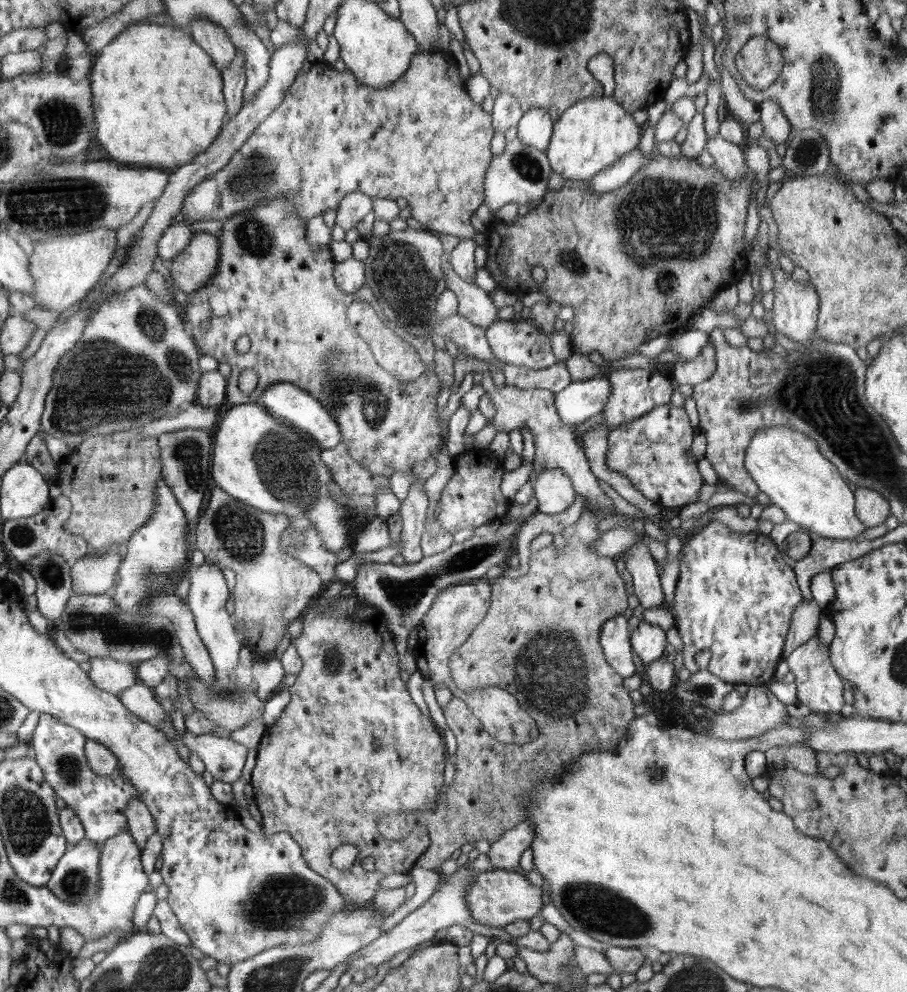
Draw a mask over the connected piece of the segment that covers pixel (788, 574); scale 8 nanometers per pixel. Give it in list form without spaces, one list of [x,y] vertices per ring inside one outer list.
[[[717,520],[693,528],[681,538],[679,578],[675,584],[675,628],[683,642],[683,666],[689,674],[705,668],[709,674],[733,686],[767,686],[783,654],[783,642],[791,626],[791,614],[803,600],[793,568],[779,554],[779,548],[761,532],[735,532]]]

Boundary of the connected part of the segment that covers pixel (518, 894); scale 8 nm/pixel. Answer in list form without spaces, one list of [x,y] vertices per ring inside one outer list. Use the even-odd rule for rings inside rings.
[[[491,870],[491,872],[479,872],[475,880],[471,882],[471,888],[467,888],[465,902],[469,908],[469,916],[475,924],[487,926],[487,928],[505,928],[511,922],[517,920],[531,920],[539,910],[545,906],[545,890],[529,884],[529,880],[517,872],[505,872],[505,870]]]

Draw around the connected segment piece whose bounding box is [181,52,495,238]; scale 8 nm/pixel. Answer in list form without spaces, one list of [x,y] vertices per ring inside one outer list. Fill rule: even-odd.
[[[417,52],[409,70],[387,88],[371,88],[351,76],[349,70],[335,72],[315,58],[307,72],[301,70],[295,76],[281,106],[255,128],[227,166],[185,196],[181,214],[193,222],[225,222],[237,212],[255,210],[259,204],[285,196],[299,214],[297,218],[307,220],[323,216],[327,210],[337,210],[343,196],[361,192],[369,198],[393,202],[403,198],[411,208],[413,220],[433,234],[473,238],[471,216],[483,204],[483,178],[493,156],[489,152],[493,130],[491,116],[469,98],[457,76],[457,66],[443,54]]]

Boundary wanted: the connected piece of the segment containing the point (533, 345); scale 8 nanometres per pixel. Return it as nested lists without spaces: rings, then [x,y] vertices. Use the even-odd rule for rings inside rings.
[[[497,318],[485,330],[485,338],[493,356],[509,366],[545,370],[557,362],[551,340],[537,324],[503,322]]]

